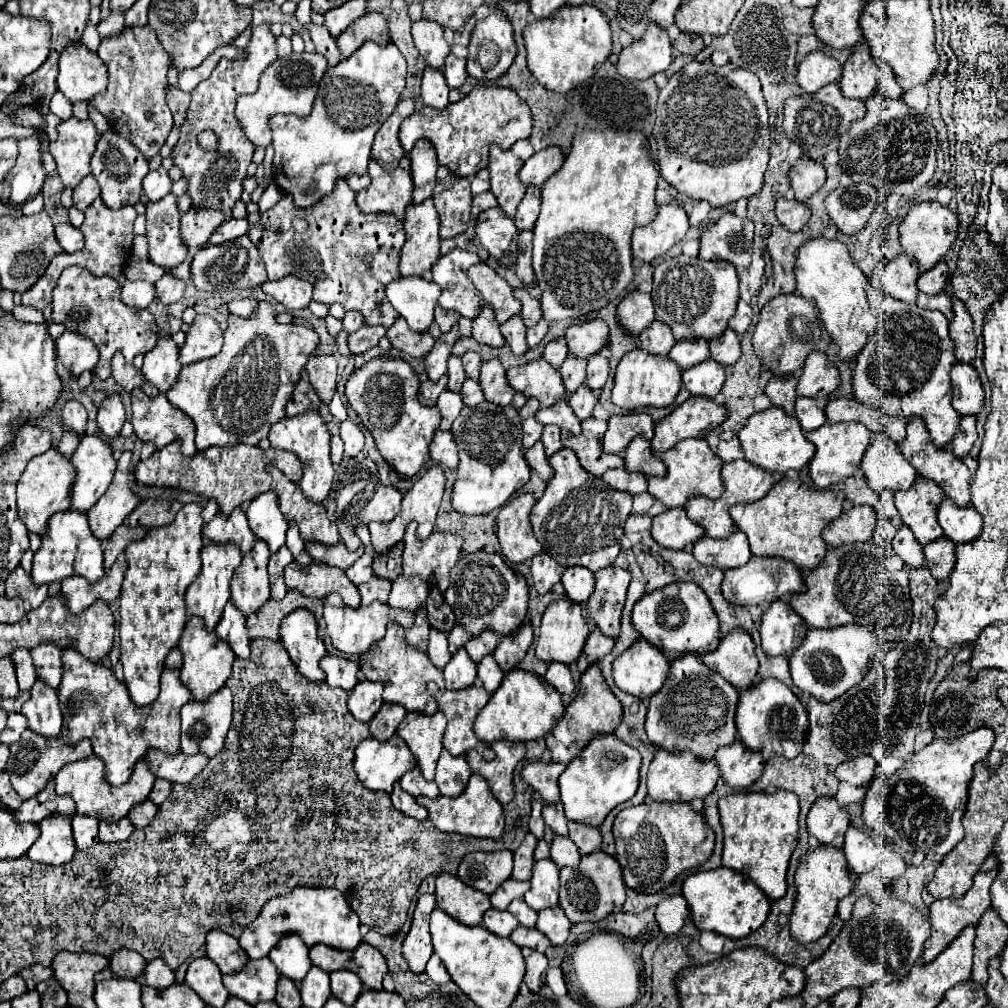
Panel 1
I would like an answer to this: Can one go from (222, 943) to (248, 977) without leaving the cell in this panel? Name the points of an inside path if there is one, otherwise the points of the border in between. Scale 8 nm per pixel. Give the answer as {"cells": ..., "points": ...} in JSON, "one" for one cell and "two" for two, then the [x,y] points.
{"cells":"two","points":[[222,975],[236,974],[237,972],[240,972],[250,959]]}

